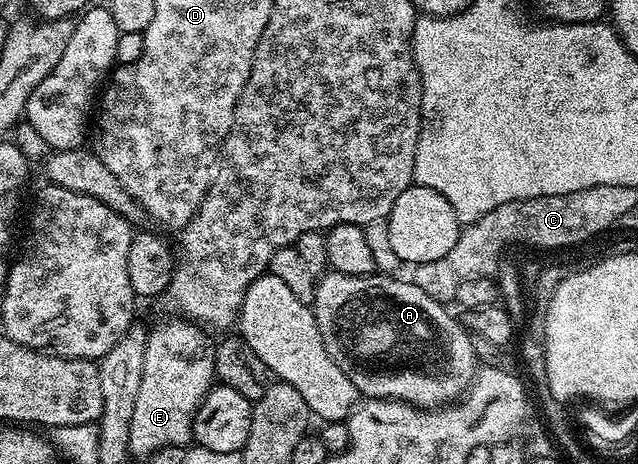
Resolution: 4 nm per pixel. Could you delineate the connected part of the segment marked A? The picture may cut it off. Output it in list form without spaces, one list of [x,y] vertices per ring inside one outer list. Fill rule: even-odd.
[[[325,271],[324,275],[316,281],[316,293],[310,305],[314,318],[318,322],[318,330],[322,334],[322,342],[326,346],[326,354],[334,358],[334,362],[354,382],[357,393],[361,397],[369,400],[400,400],[403,404],[412,404],[416,408],[442,408],[446,404],[453,403],[467,392],[472,385],[474,373],[478,368],[476,351],[472,345],[472,336],[459,319],[456,320],[448,313],[449,309],[445,305],[434,302],[426,290],[422,290],[417,284],[413,284],[411,279],[395,280],[397,277],[392,274],[373,274],[371,276],[351,276],[341,272]]]

